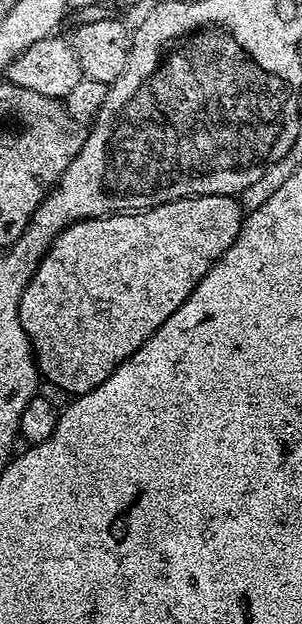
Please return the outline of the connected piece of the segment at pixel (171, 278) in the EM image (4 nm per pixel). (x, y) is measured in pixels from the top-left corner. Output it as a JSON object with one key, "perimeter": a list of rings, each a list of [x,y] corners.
{"perimeter":[[[206,194],[196,198],[178,198],[160,206],[152,206],[150,210],[106,214],[104,218],[83,218],[80,222],[74,222],[72,226],[66,226],[53,240],[49,252],[41,260],[37,272],[19,301],[21,328],[25,328],[31,349],[35,351],[35,364],[40,375],[46,381],[57,384],[57,388],[64,390],[68,396],[88,394],[90,390],[97,388],[126,358],[133,356],[133,352],[137,352],[137,348],[141,348],[145,340],[152,338],[157,328],[161,328],[161,324],[165,324],[165,320],[169,320],[169,316],[173,316],[173,312],[177,312],[181,304],[185,304],[185,300],[193,292],[193,288],[197,288],[199,281],[207,275],[209,268],[213,268],[215,261],[230,248],[233,240],[237,240],[244,217],[245,211],[238,197],[230,194]]]}

